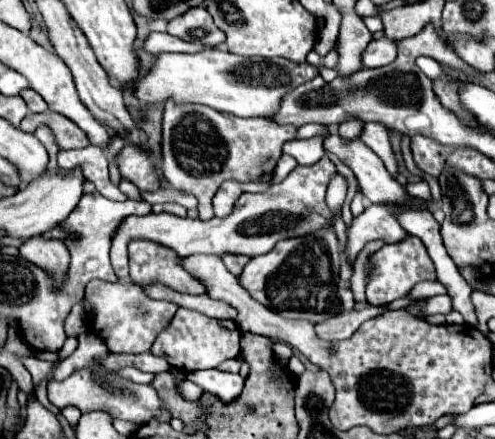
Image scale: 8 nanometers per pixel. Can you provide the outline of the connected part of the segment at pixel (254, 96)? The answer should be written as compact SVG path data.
M209 49L203 53L195 53L195 55L163 53L163 55L157 55L153 69L135 83L135 95L143 103L159 103L159 101L167 101L169 97L173 97L179 103L201 103L201 105L209 105L209 107L223 111L223 113L231 113L235 117L259 117L259 115L271 117L279 111L281 101L289 91L315 79L317 75L319 75L319 69L309 65L307 61L295 63L285 57L273 57L273 59L241 57L241 55L233 55L229 51L223 51L223 49Z

